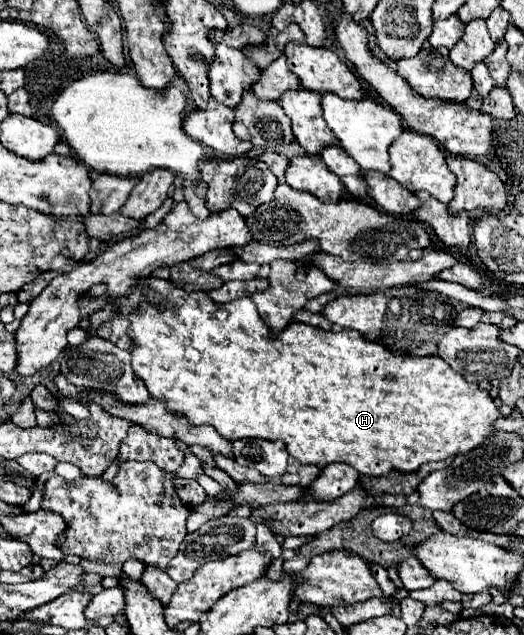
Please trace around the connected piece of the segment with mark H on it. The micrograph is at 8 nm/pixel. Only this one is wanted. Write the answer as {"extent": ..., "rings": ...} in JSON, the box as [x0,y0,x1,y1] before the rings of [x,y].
{"extent":[112,278,500,476],"rings":[[[142,278],[130,294],[130,298],[118,298],[112,300],[112,304],[118,306],[118,312],[122,312],[130,322],[130,336],[136,348],[132,350],[132,368],[134,372],[146,382],[146,388],[150,394],[158,400],[162,400],[170,412],[178,412],[184,418],[188,418],[192,424],[210,424],[226,438],[228,442],[240,440],[240,438],[264,438],[264,440],[284,440],[286,450],[290,456],[294,456],[300,464],[314,464],[314,466],[326,466],[332,462],[344,462],[352,468],[356,468],[364,476],[388,476],[392,470],[398,472],[416,472],[426,462],[440,462],[450,456],[466,454],[486,442],[496,432],[494,420],[500,418],[500,410],[490,398],[488,390],[478,388],[476,382],[464,380],[458,372],[454,372],[442,358],[438,356],[394,356],[384,346],[378,346],[378,342],[368,342],[358,334],[356,330],[342,330],[342,332],[324,332],[318,328],[312,328],[302,322],[290,322],[286,330],[272,332],[266,322],[260,318],[254,302],[250,297],[242,297],[226,304],[212,302],[212,298],[206,292],[184,292],[182,288],[176,288],[168,280],[160,278]]]}

